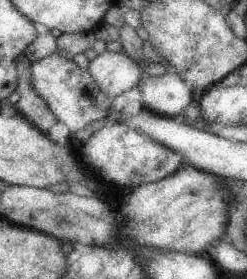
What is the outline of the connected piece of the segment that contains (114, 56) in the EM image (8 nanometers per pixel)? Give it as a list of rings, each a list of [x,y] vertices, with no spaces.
[[[122,51],[98,54],[88,62],[87,72],[98,89],[112,98],[136,86],[142,76],[140,68]]]

